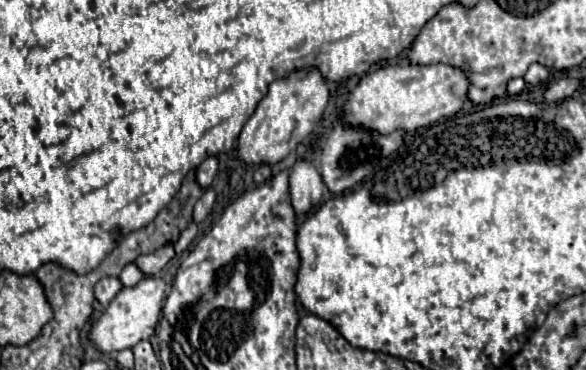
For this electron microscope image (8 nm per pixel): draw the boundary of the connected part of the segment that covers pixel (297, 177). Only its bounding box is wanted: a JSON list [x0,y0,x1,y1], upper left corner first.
[288,160,324,216]

